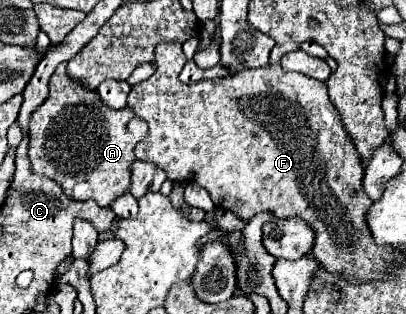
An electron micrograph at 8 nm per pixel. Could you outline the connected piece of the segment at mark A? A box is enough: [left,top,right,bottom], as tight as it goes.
[29,63,147,207]

